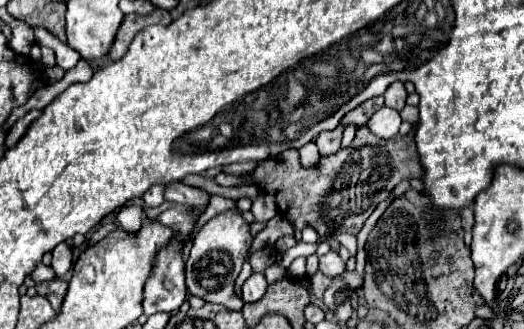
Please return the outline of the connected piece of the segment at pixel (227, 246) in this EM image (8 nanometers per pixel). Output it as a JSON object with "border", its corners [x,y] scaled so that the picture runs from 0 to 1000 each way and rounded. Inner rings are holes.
{"border":[[[437,635],[429,647],[399,666],[372,714],[368,751],[357,787],[357,878],[365,897],[384,903],[395,921],[429,927],[433,939],[460,945],[464,915],[448,897],[448,854],[460,830],[460,812],[479,757],[479,696],[475,678],[460,660],[456,635]]]}

